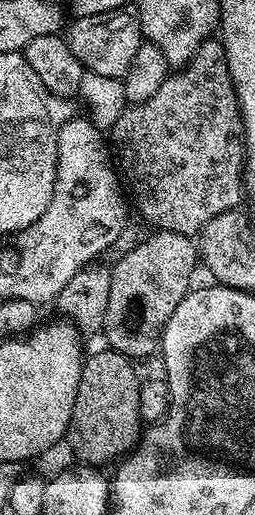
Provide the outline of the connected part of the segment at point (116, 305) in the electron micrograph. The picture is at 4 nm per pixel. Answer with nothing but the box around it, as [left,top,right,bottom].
[102,231,198,359]

